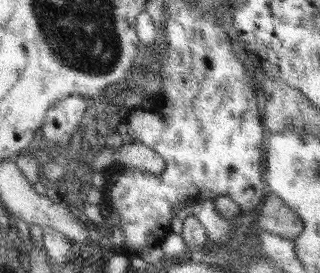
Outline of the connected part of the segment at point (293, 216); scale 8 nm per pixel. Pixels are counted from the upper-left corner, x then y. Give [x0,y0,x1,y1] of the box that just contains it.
[257,193,304,240]

